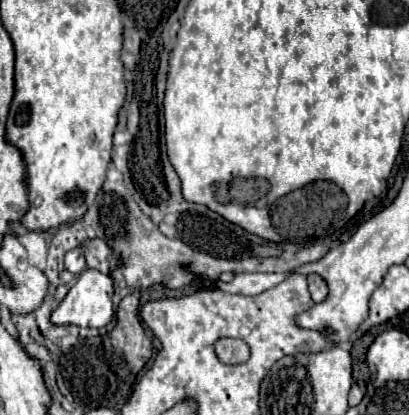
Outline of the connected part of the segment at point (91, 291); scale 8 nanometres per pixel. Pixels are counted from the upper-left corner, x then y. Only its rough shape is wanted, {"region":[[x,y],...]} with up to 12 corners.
{"region":[[84,270],[52,312],[56,326],[106,326],[112,278]]}

